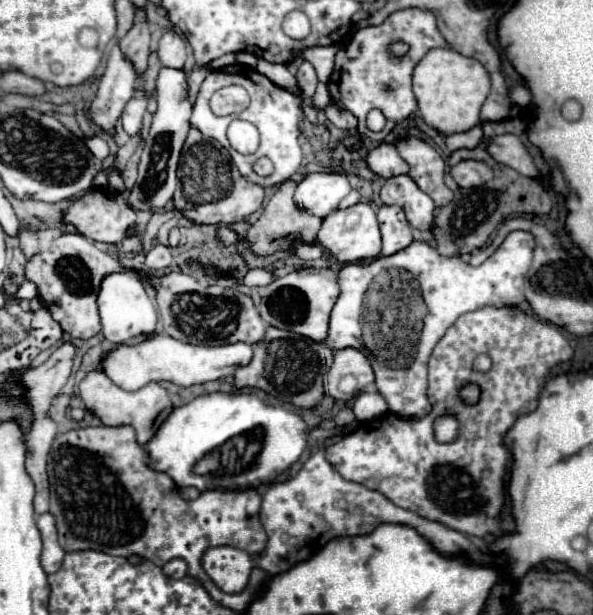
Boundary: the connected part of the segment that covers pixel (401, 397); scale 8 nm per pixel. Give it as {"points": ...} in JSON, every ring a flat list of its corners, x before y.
{"points":[[513,231,507,235,503,245,479,267,471,267,463,263,459,257,443,257,429,243,413,241,407,249,391,255,377,257,365,265,343,265,339,271,339,299,331,311,329,335,325,343,337,351,345,347,359,349,371,363,375,371,375,385,381,395,385,395,389,403,389,411,403,417,419,417,431,411,431,405,425,397,427,393,427,361,437,345,437,341,445,335,445,331,459,319,459,315,477,311,483,307,509,307,511,303,525,301,523,281,527,267,533,257,533,235,525,231]]}

